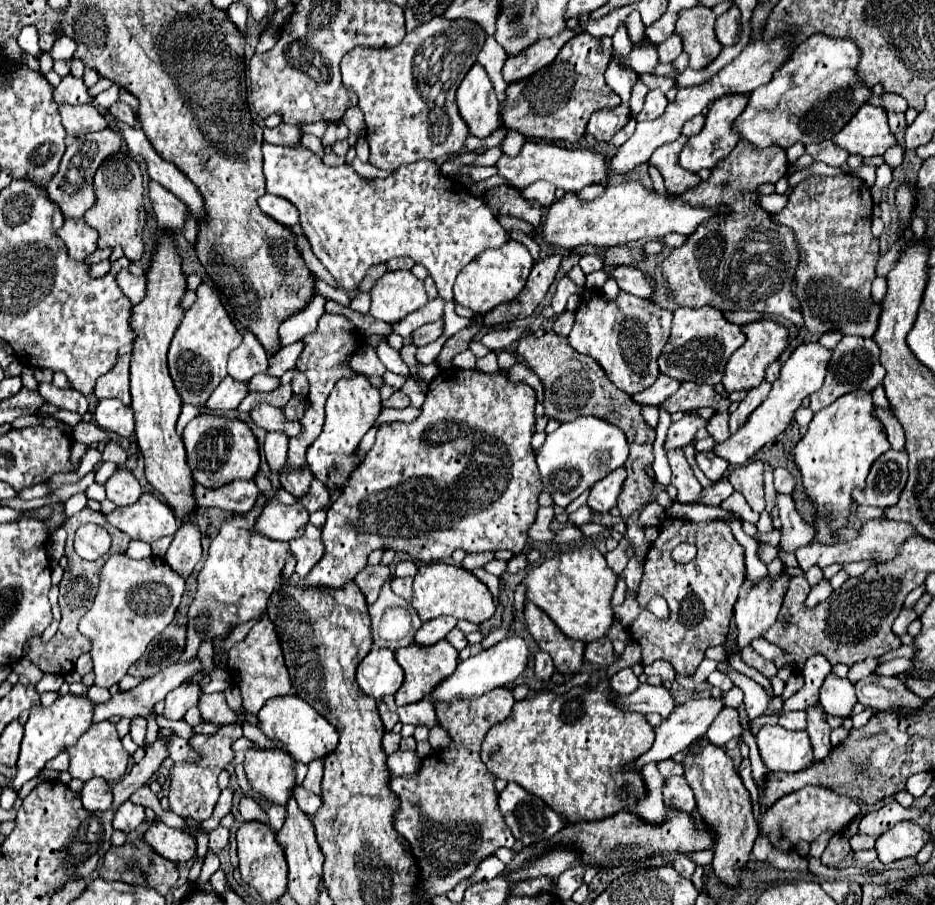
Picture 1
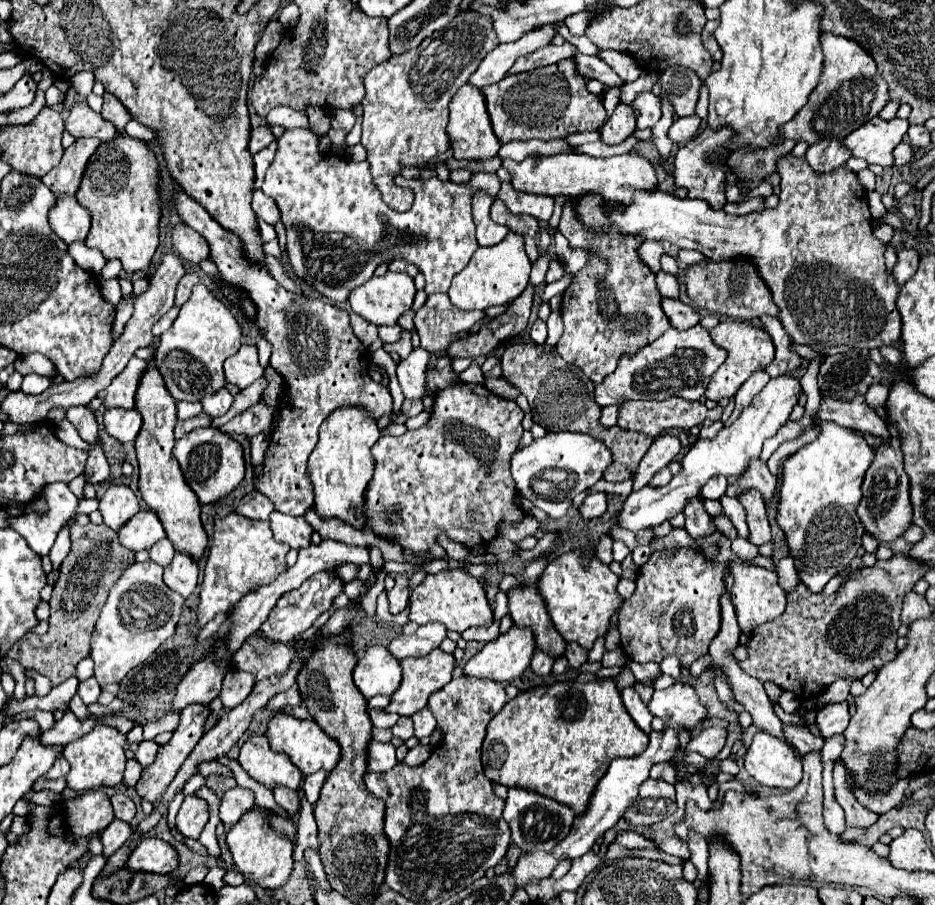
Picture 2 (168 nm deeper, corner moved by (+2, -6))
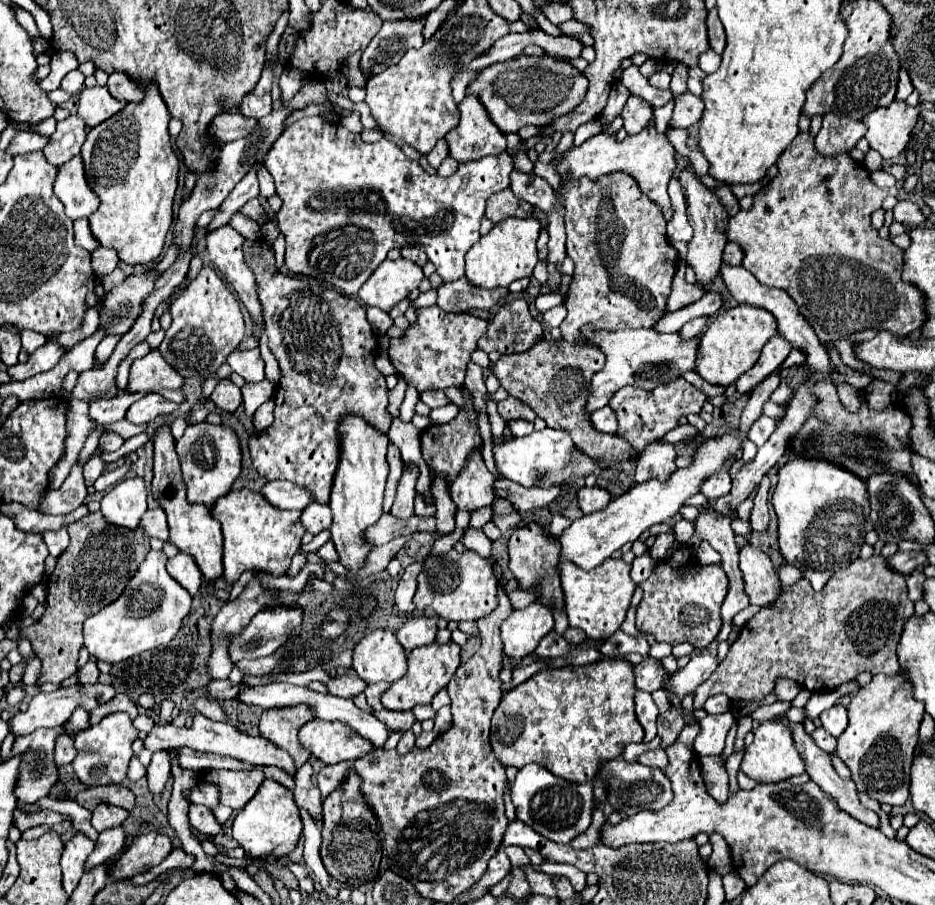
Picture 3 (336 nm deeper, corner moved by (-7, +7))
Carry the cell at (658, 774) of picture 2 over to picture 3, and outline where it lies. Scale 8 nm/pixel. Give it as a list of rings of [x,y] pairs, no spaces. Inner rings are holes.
[[[655,748],[655,750],[649,750],[645,754],[639,756],[639,762],[645,764],[645,766],[655,766],[655,768],[663,768],[667,766],[667,754],[663,748]]]

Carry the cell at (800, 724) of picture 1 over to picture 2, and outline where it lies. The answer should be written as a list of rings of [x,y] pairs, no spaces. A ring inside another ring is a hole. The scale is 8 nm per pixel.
[[[784,725],[784,735],[792,745],[798,749],[798,753],[806,755],[812,751],[820,751],[824,745],[822,737],[816,737],[808,731],[808,727],[796,727],[796,725]]]

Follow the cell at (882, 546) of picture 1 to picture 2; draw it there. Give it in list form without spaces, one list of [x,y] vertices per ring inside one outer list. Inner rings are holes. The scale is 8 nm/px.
[[[786,557],[776,565],[776,575],[778,575],[778,585],[786,591],[792,593],[798,584],[798,577],[795,568],[795,560]]]

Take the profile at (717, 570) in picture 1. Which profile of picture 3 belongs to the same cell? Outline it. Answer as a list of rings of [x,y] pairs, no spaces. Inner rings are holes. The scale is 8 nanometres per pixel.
[[[661,560],[639,588],[643,590],[643,600],[637,608],[637,628],[653,634],[657,642],[667,642],[671,646],[689,642],[701,650],[707,648],[719,634],[719,610],[727,596],[727,576],[721,564],[689,564],[673,568],[667,560]]]

